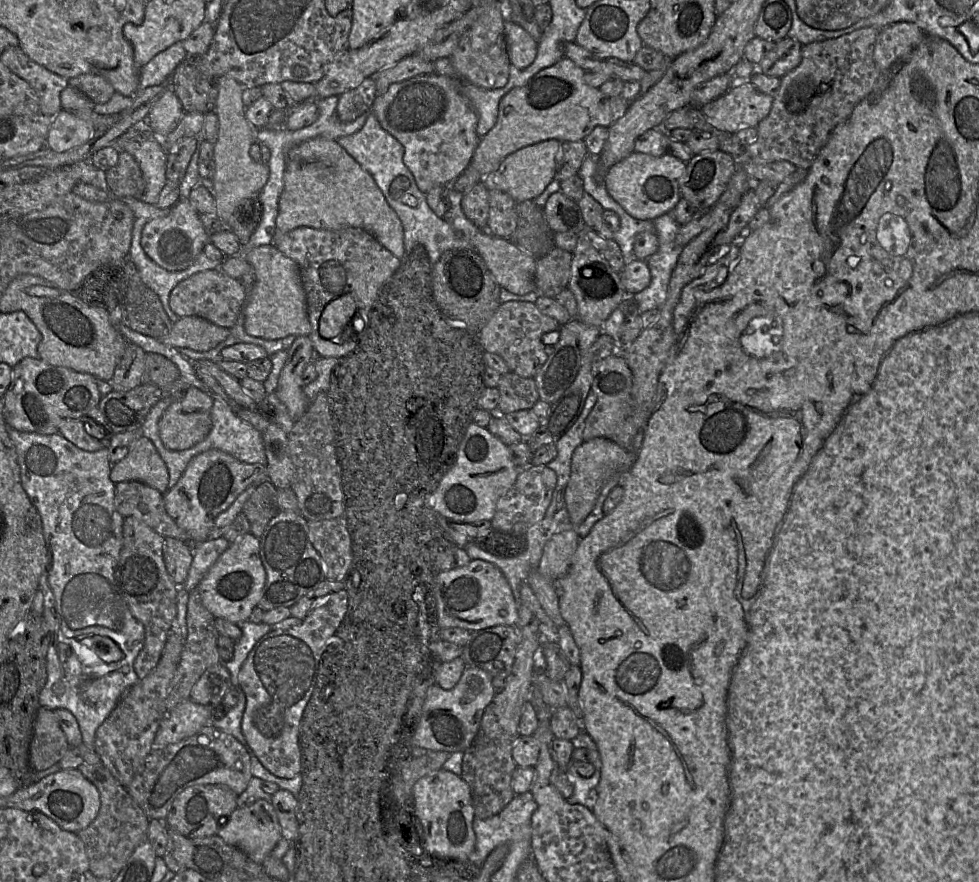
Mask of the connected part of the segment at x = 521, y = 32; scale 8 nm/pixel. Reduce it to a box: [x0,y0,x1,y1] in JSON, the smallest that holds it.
[504,21,538,70]

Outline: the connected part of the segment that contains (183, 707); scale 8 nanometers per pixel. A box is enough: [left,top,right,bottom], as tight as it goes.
[153,699,213,748]

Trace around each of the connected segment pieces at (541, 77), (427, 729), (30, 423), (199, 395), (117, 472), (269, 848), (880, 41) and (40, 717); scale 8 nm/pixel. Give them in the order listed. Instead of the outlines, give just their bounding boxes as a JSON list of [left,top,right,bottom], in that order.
[[470,56,615,177],[412,666,494,752],[3,357,102,434],[159,386,213,451],[110,435,168,494],[218,800,283,864],[873,22,926,71],[29,707,70,771]]

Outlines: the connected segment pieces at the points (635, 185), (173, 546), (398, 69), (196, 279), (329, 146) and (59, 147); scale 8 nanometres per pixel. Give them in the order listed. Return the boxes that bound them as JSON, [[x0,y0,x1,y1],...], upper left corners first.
[[604,152,686,220],[163,537,193,587],[372,53,434,96],[169,268,247,329],[275,137,406,260],[46,110,95,152]]

